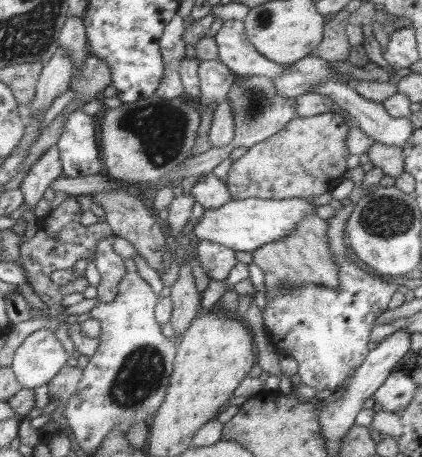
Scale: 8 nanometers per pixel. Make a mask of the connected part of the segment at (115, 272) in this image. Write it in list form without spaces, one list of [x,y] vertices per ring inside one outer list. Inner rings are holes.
[[[114,234],[98,241],[94,262],[102,279],[98,284],[97,297],[101,304],[112,302],[118,294],[118,286],[127,274],[124,258],[114,251]]]

